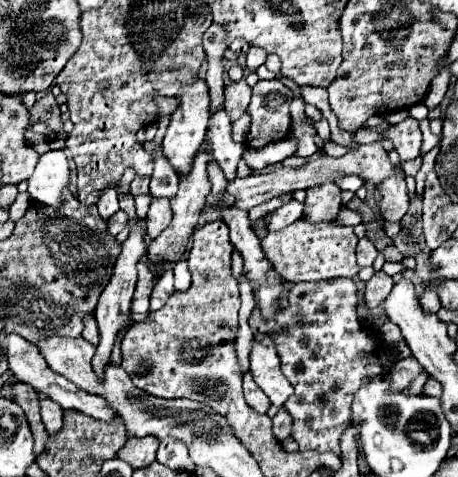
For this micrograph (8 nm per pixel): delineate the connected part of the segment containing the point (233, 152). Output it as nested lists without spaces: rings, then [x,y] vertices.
[[[225,109],[217,111],[211,115],[209,119],[209,129],[207,129],[207,137],[213,145],[213,155],[219,163],[219,167],[223,169],[225,177],[231,181],[235,179],[237,173],[237,163],[245,151],[243,143],[235,143],[231,137],[231,121],[225,113]]]

